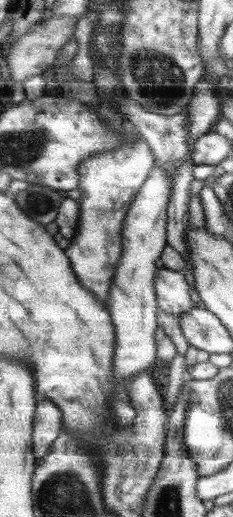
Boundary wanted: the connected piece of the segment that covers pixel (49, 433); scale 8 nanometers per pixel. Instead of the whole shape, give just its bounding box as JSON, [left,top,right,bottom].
[33,400,64,458]

